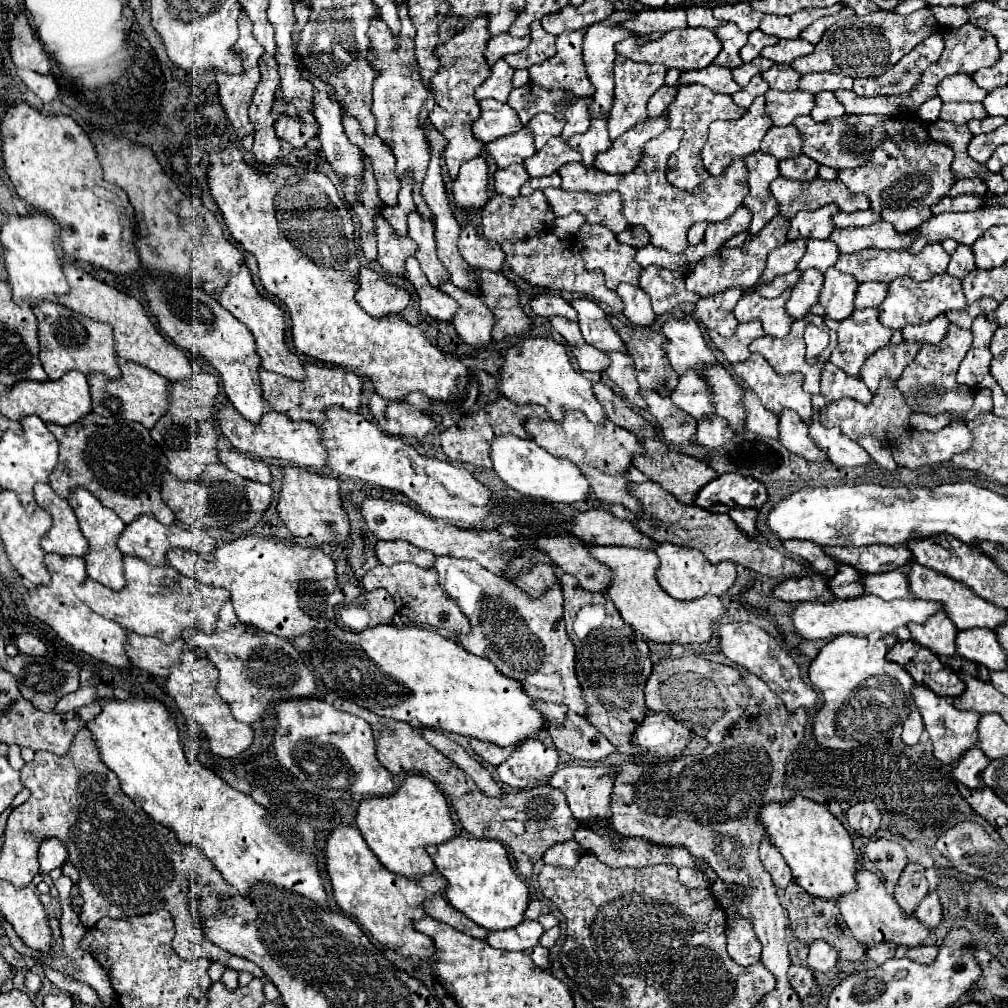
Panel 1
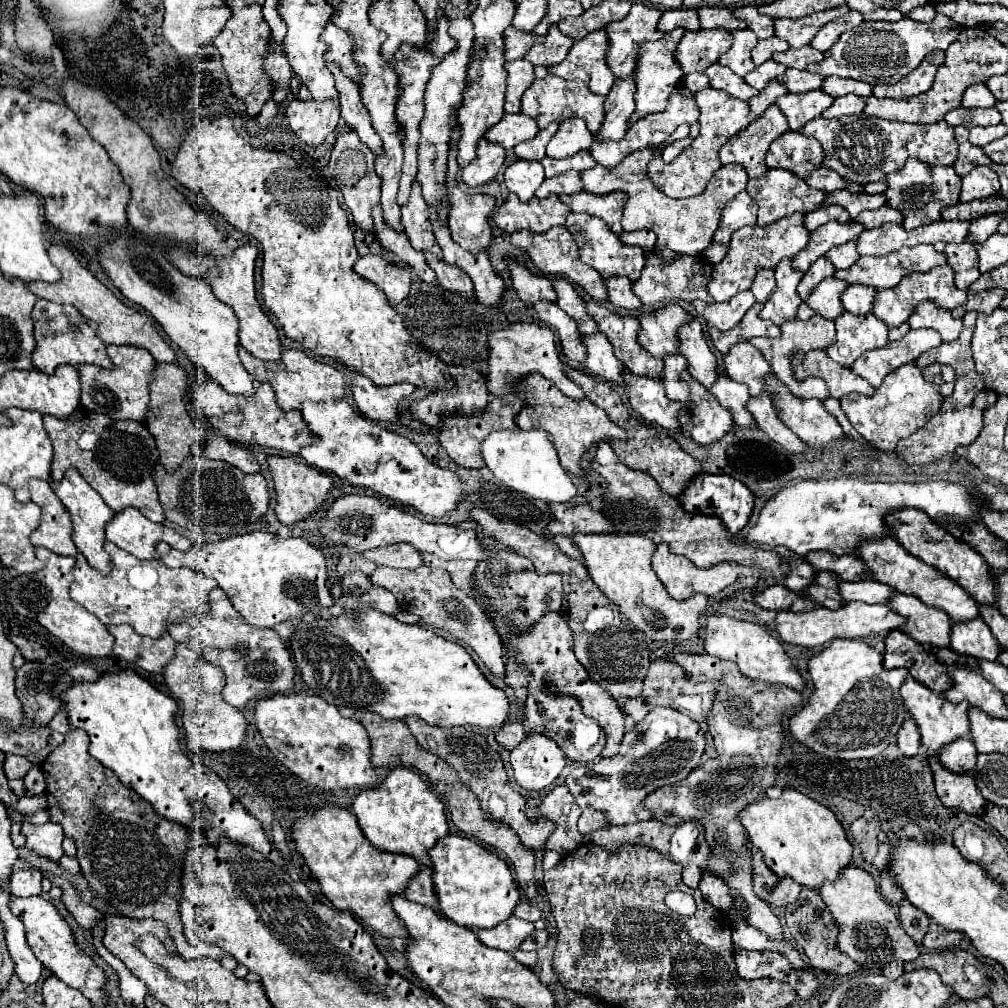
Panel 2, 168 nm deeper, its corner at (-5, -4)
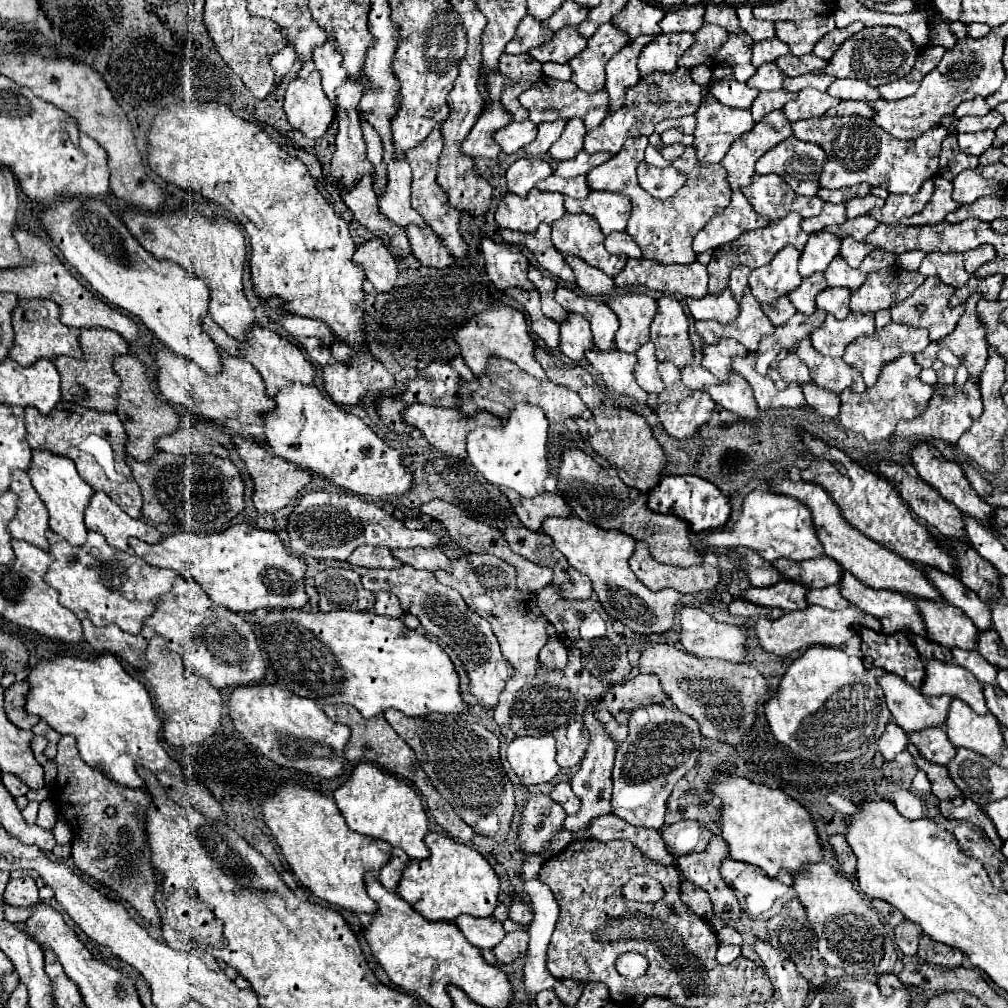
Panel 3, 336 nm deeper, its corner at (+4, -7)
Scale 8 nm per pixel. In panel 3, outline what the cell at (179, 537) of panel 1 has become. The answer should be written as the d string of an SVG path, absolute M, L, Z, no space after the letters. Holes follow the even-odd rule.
M102 491L92 493L84 511L84 519L88 529L102 533L106 541L120 551L128 551L130 537L146 543L158 543L158 539L162 539L162 533L156 527L144 523L142 519L132 519Z

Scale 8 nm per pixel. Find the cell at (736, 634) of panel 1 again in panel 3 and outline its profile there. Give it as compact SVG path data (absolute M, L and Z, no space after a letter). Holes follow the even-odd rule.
M696 607L680 609L680 643L690 655L718 657L726 661L744 661L744 633L736 625L714 621L708 613Z

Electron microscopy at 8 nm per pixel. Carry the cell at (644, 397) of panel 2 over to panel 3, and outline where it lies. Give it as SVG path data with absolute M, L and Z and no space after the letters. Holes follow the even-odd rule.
M598 347L586 351L588 361L596 367L596 371L602 375L604 383L620 393L620 395L630 395L638 403L648 403L646 391L642 391L634 379L634 365L636 365L636 355L626 353L620 349L614 351L600 351Z

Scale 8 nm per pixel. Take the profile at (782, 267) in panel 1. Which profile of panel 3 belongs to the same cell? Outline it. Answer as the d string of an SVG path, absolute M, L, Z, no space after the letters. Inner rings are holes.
M862 215L862 217L856 217L856 219L848 219L848 221L842 223L842 225L826 227L824 231L834 233L834 235L840 237L840 239L852 235L856 241L864 241L866 235L868 235L870 231L874 231L876 227L878 227L878 223L876 223L874 217L870 217L870 215Z

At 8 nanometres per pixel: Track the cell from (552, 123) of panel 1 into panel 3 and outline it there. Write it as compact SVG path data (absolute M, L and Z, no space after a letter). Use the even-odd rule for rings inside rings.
M578 117L570 119L564 133L560 135L560 139L550 147L550 155L558 161L574 157L584 145L584 135L586 135L586 127L584 127L582 119L578 119Z

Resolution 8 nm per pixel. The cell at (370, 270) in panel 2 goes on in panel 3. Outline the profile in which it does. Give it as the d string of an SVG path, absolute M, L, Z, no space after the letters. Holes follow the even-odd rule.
M370 239L356 247L354 263L362 265L366 279L374 285L378 293L386 293L394 287L398 277L398 267L394 255L388 251L382 239Z

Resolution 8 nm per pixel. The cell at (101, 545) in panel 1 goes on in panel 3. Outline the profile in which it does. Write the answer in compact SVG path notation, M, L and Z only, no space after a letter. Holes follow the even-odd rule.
M34 449L32 451L32 463L28 467L28 475L32 479L32 485L40 499L44 501L48 515L50 515L50 529L62 535L68 543L76 547L84 547L86 543L86 525L84 525L84 509L88 505L90 495L94 493L92 487L78 475L76 465L68 457L54 455L48 449Z

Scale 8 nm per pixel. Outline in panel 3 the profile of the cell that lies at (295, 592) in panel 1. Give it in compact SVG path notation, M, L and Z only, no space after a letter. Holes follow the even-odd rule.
M242 523L212 535L180 531L166 535L156 545L148 545L140 539L130 539L128 545L132 553L142 557L146 563L180 573L188 581L200 585L214 603L224 605L238 615L252 613L256 609L302 609L308 603L308 595L304 593L306 561L292 555L272 531L262 531Z

